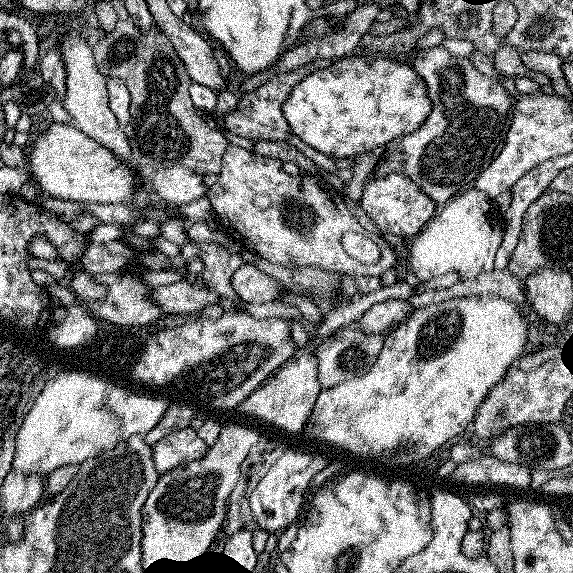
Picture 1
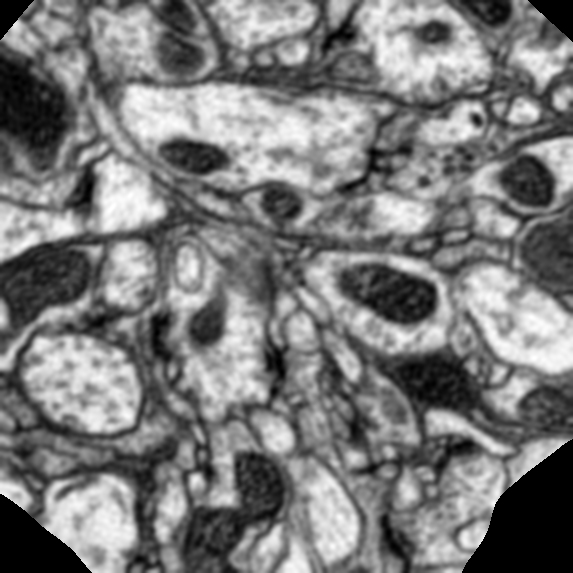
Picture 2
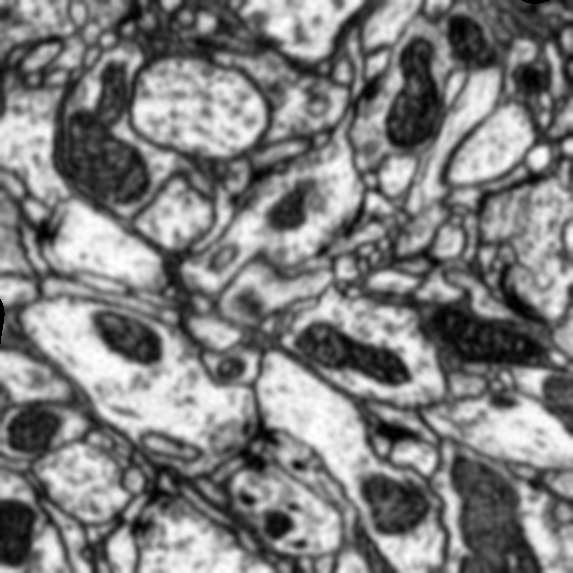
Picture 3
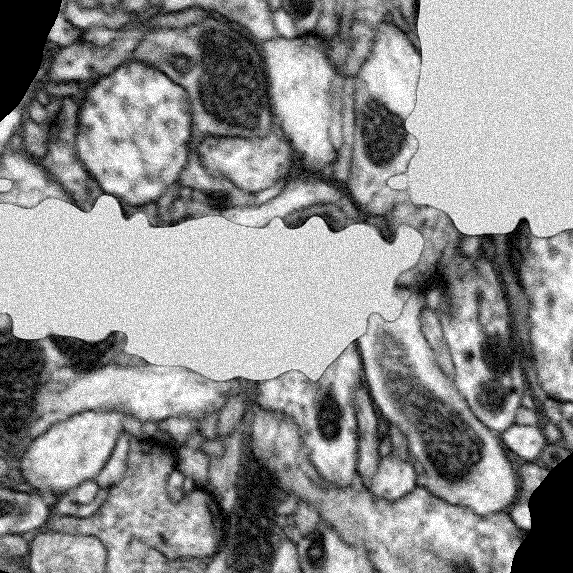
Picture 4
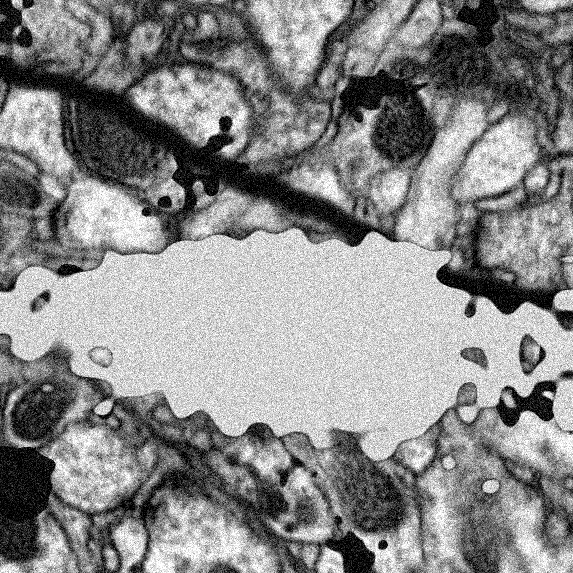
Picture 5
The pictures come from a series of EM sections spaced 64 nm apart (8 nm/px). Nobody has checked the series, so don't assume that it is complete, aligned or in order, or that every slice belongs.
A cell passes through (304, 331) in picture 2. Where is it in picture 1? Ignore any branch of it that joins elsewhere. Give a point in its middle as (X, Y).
(253, 286)

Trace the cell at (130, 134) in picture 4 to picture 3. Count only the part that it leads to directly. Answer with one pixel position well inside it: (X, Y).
(192, 106)

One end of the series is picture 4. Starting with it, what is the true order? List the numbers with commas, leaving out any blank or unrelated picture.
4, 5, 3, 1, 2

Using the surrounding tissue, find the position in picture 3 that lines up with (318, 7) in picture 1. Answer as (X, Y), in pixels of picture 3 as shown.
(224, 7)

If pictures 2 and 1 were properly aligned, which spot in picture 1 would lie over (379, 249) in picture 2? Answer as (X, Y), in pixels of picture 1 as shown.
(242, 402)

